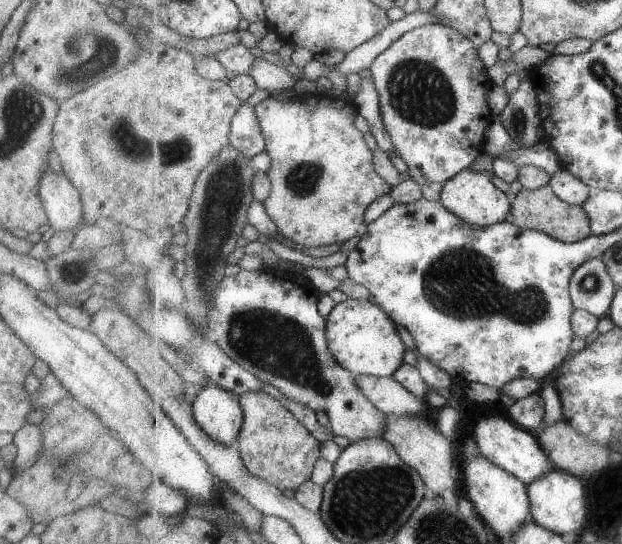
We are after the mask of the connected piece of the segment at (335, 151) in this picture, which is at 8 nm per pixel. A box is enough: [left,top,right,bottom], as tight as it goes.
[256,94,393,248]

